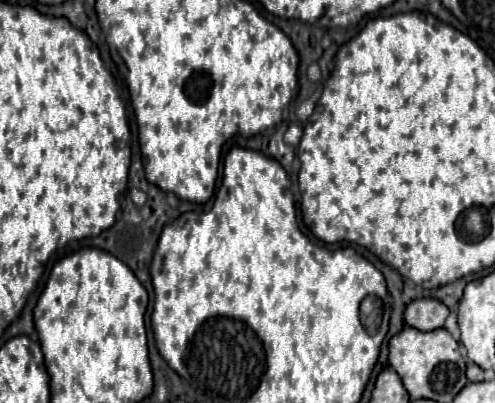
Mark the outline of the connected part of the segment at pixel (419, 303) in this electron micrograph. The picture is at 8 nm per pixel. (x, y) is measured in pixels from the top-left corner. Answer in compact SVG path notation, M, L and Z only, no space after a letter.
M436 298L414 300L406 306L404 312L404 322L420 332L432 332L444 328L446 318L448 318L448 308Z

